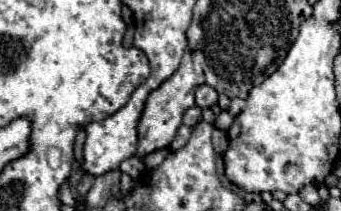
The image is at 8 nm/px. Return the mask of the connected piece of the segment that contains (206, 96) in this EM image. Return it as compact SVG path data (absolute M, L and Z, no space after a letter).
M202 84L202 86L196 88L196 106L198 106L198 108L212 106L216 100L218 100L218 92L216 92L212 86Z

